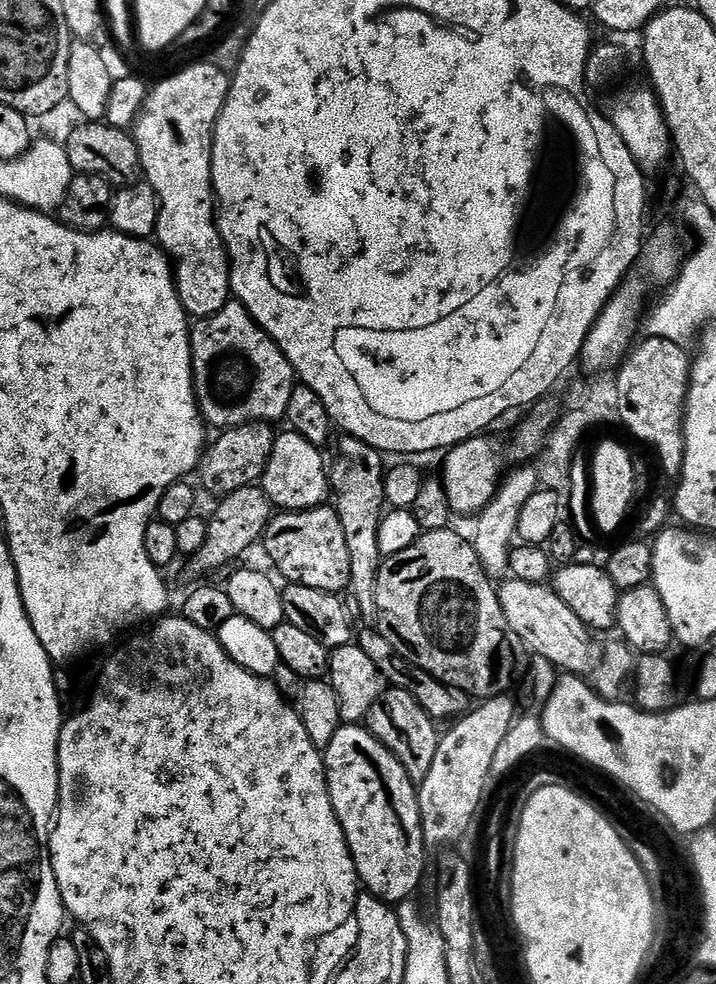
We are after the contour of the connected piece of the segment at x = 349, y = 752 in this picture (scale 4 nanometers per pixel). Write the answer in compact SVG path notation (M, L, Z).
M344 724L338 734L334 734L330 746L323 749L322 755L330 802L346 834L359 883L366 889L367 895L376 896L393 906L399 906L415 897L412 895L424 876L426 845L424 827L420 821L418 788L406 774L406 770L402 770L402 762L398 762L391 750L382 746L382 742L378 742L378 738L374 738L367 727L360 724Z

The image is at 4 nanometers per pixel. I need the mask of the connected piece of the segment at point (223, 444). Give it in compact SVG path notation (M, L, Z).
M254 422L253 424L243 424L242 426L238 426L237 428L223 429L223 431L221 431L219 435L217 435L220 437L218 437L217 440L213 442L213 444L211 441L211 443L207 445L206 451L201 459L200 466L198 469L198 477L200 476L201 481L199 480L199 483L202 485L202 488L203 488L202 483L204 483L204 488L206 491L213 492L213 494L216 495L216 498L223 498L229 496L230 494L234 494L234 490L242 490L243 488L255 485L257 481L259 481L261 477L263 477L264 471L266 470L266 462L270 462L270 454L274 450L274 442L276 441L278 432L277 429L274 430L272 428L275 427L273 427L271 423Z

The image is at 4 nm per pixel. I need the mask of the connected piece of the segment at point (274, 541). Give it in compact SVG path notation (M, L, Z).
M321 506L305 512L281 511L273 515L262 537L272 564L288 584L314 586L314 590L343 593L351 582L351 556L335 507Z

